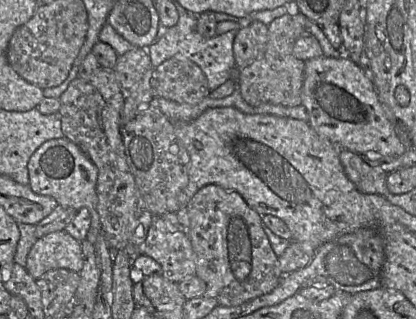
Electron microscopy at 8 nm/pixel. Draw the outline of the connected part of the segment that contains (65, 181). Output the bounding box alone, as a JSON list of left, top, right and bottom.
[29,138,102,245]

